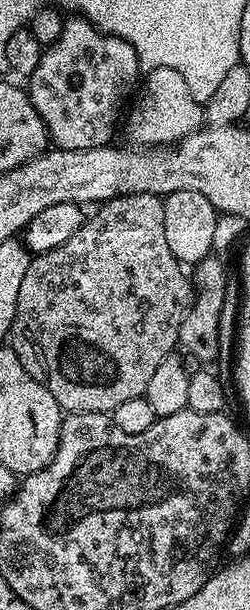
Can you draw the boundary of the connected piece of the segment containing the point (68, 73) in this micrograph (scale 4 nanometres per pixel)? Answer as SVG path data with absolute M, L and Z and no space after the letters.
M71 16L64 21L61 36L53 45L44 49L41 64L37 64L35 71L30 74L29 82L31 82L29 93L33 108L37 108L44 124L47 125L50 141L58 149L101 148L114 139L111 137L115 134L115 125L118 122L120 125L121 115L140 85L141 67L133 44L129 44L124 38L99 30L88 18Z

